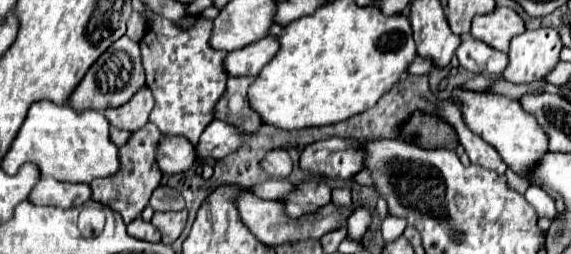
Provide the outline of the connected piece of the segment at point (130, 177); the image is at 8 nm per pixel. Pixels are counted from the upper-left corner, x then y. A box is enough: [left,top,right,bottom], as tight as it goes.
[90,122,162,224]

